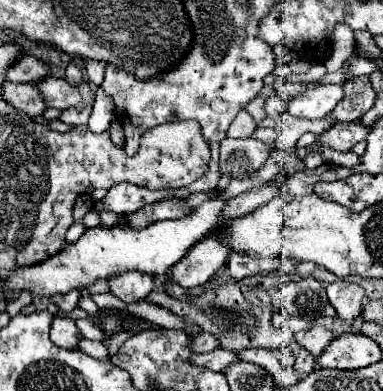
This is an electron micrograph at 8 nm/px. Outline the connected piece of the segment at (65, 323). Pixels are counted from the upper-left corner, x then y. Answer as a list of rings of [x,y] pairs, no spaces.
[[[55,316],[53,324],[51,324],[51,340],[61,346],[61,348],[77,348],[77,340],[81,338],[81,334],[77,332],[73,320],[69,316]]]

